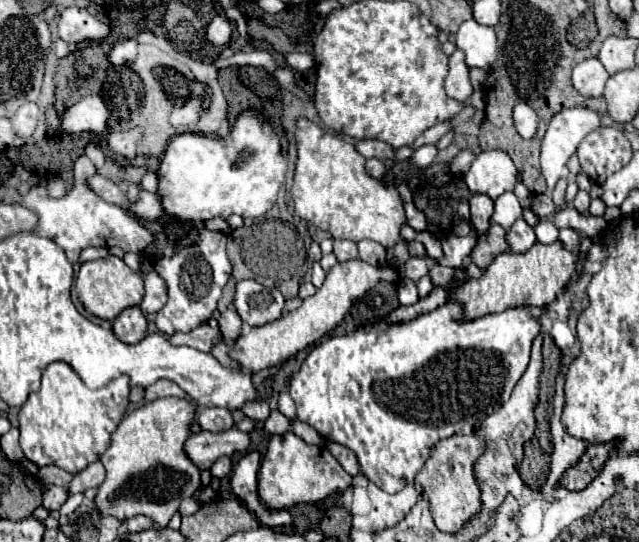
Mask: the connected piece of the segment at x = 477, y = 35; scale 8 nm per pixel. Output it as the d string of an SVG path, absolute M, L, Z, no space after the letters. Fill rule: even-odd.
M474 19L464 21L456 33L456 47L466 53L468 67L480 67L486 71L494 67L498 47L492 27L478 25Z

